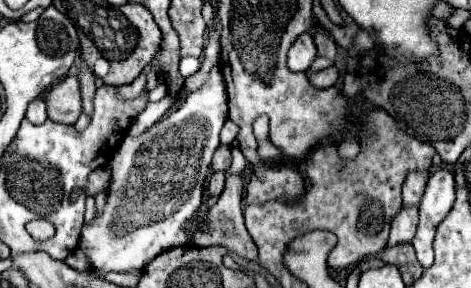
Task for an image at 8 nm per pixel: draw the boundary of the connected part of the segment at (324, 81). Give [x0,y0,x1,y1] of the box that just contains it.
[307,65,339,89]

